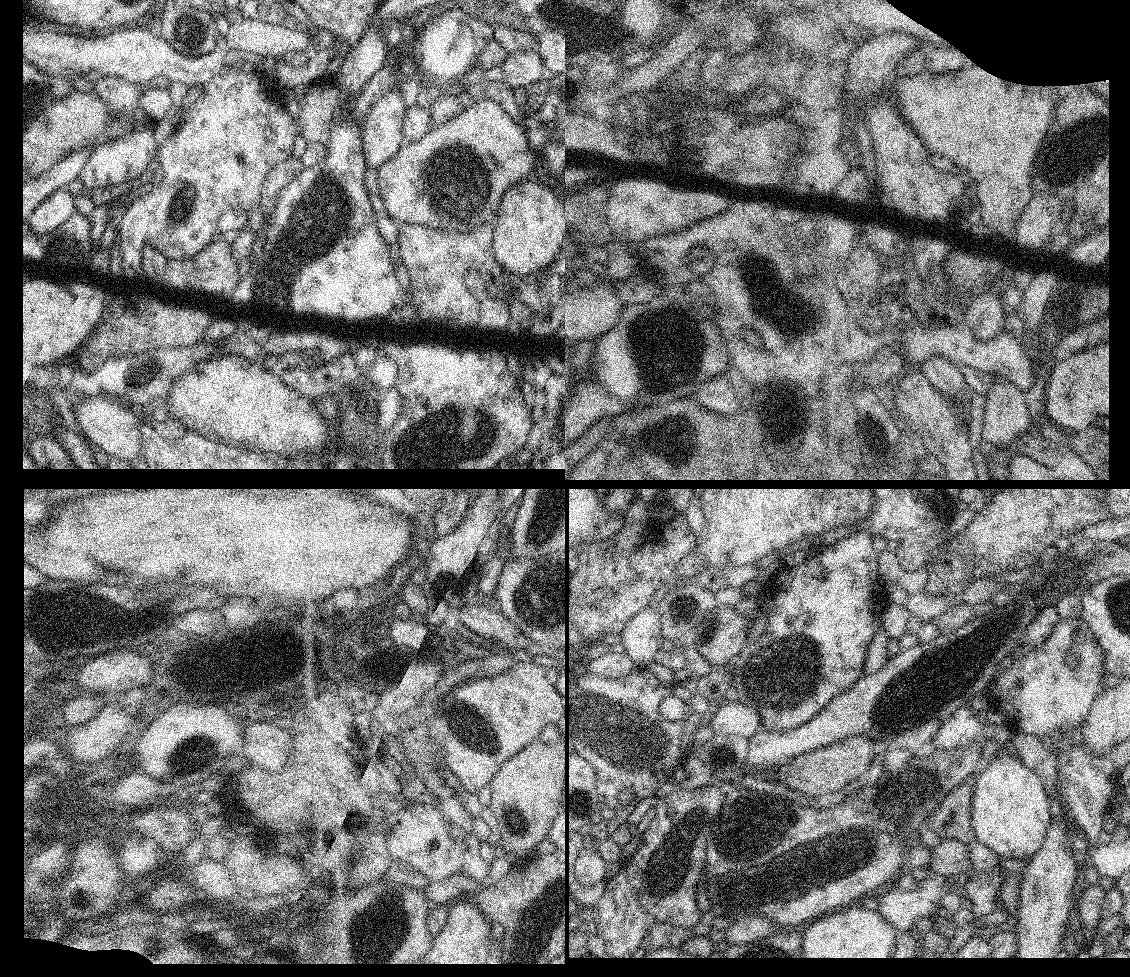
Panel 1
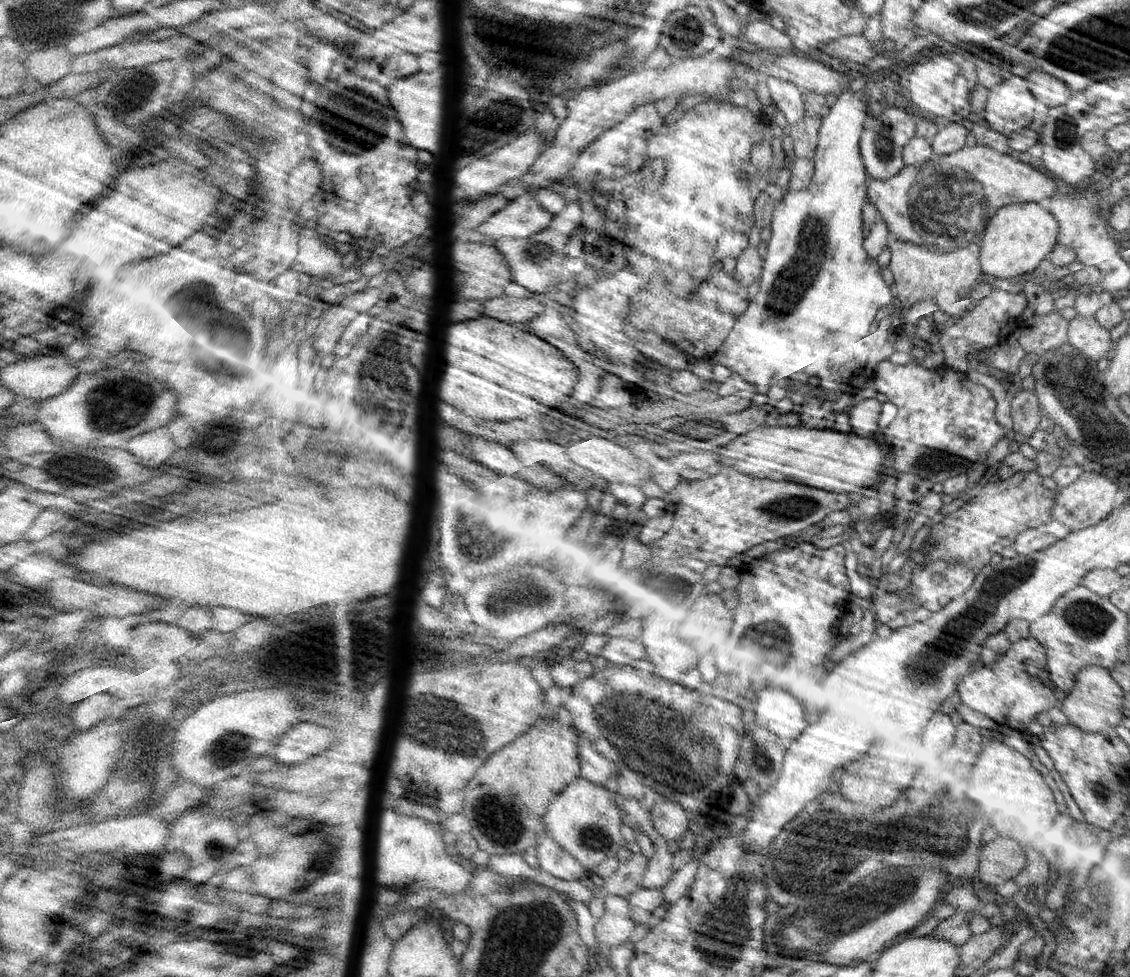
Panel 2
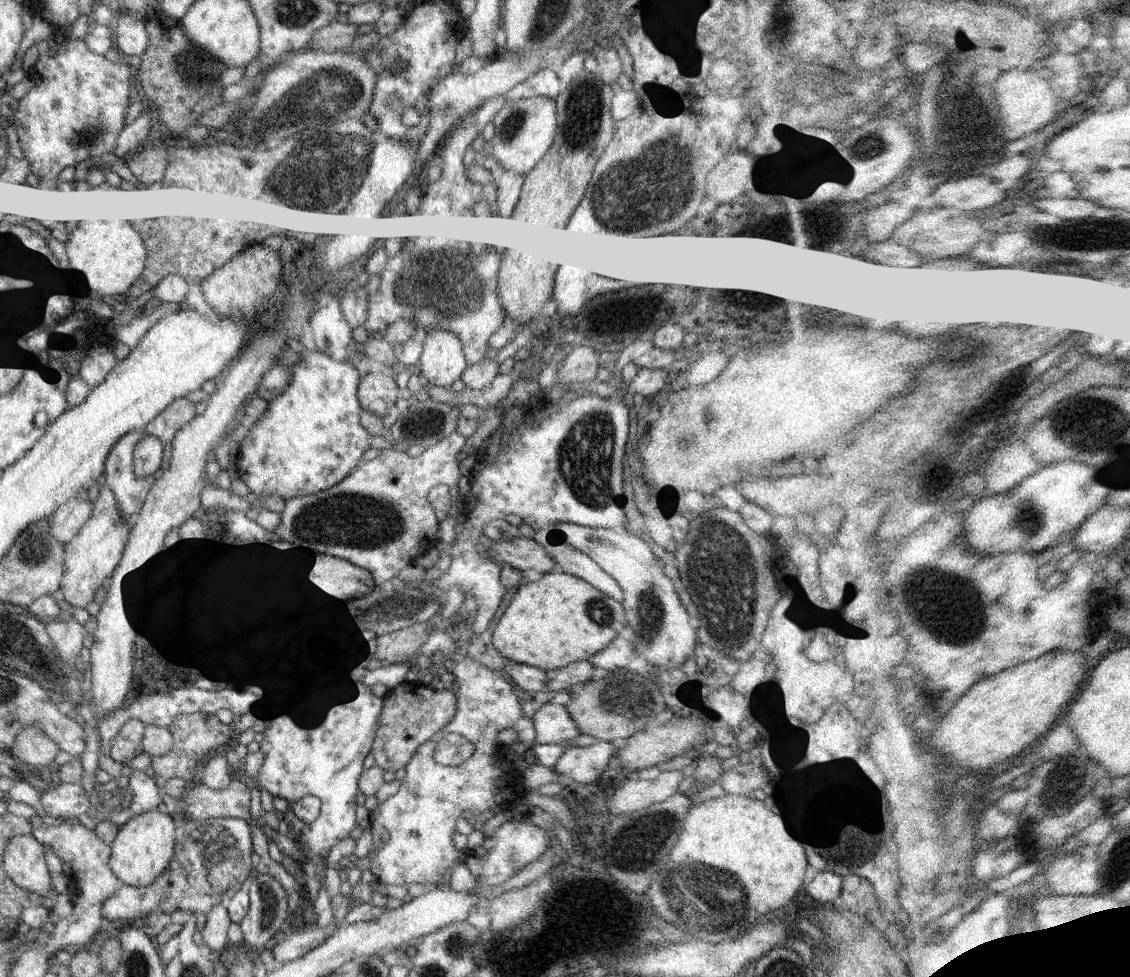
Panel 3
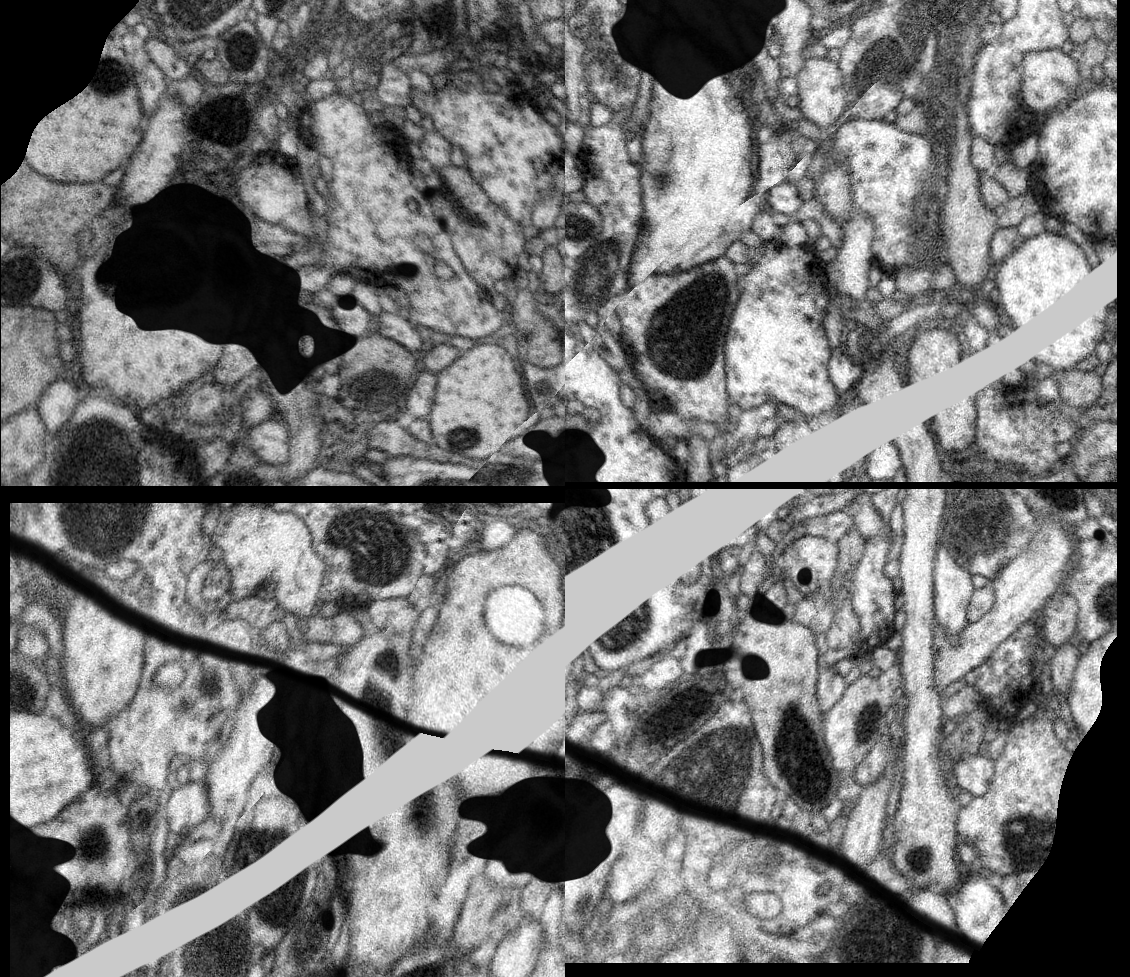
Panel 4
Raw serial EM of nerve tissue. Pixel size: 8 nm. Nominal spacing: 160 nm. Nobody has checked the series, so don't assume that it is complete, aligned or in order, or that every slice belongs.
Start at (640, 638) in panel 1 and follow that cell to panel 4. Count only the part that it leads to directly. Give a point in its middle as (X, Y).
(813, 561)

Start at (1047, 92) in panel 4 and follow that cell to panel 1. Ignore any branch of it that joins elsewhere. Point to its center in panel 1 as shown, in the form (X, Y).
(1117, 714)

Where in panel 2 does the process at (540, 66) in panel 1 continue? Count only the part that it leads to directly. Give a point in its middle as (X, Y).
(1011, 107)

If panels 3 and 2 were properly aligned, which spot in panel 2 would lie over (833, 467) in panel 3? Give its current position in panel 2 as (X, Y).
(284, 475)

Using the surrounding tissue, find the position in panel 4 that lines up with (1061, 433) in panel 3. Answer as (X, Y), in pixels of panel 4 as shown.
(282, 822)

